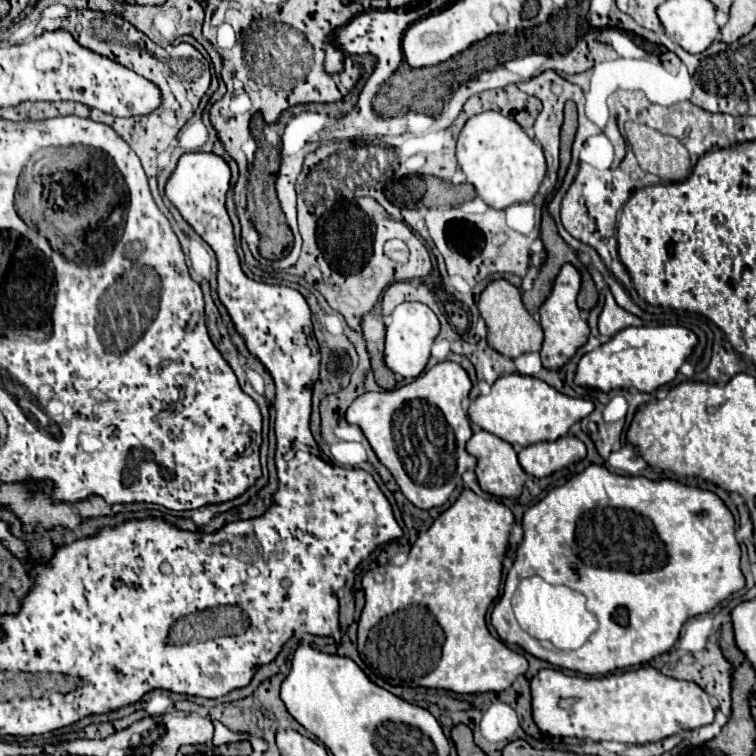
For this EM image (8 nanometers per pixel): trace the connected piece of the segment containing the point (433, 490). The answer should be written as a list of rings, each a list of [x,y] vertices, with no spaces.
[[[440,362],[420,374],[410,384],[394,390],[366,392],[346,410],[346,420],[360,426],[378,460],[390,470],[402,494],[418,508],[442,506],[452,490],[462,482],[462,474],[476,466],[464,444],[472,430],[462,408],[472,382],[456,362]]]

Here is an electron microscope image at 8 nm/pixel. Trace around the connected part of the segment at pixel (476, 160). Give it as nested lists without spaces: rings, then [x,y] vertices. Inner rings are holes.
[[[482,112],[472,116],[458,136],[458,164],[478,196],[492,208],[508,208],[516,202],[532,202],[544,174],[546,160],[542,148],[510,118],[498,112]]]

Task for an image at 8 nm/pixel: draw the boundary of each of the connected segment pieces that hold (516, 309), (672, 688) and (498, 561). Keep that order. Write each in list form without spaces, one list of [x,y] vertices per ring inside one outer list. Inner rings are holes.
[[[505,279],[492,281],[480,294],[478,310],[488,326],[488,346],[506,358],[518,358],[528,352],[538,352],[542,346],[542,328],[524,308],[518,289]]]
[[[656,668],[624,670],[609,676],[568,675],[560,670],[540,670],[530,684],[532,716],[538,728],[552,736],[588,738],[594,742],[616,740],[626,744],[648,744],[664,740],[678,730],[694,730],[714,720],[710,696],[694,682],[664,676]],[[560,698],[578,698],[570,708],[560,708]]]
[[[462,490],[458,500],[414,542],[402,565],[389,563],[369,570],[362,578],[365,606],[358,622],[360,658],[390,684],[444,688],[458,694],[502,692],[526,672],[528,662],[488,632],[486,612],[499,597],[502,558],[514,524],[510,508],[499,499]]]

